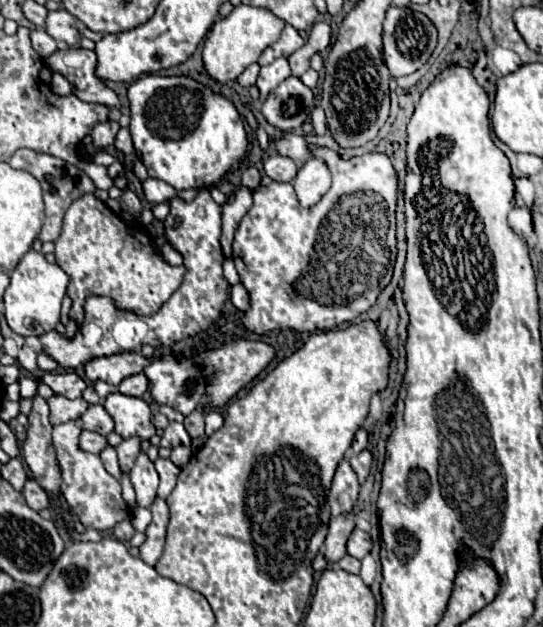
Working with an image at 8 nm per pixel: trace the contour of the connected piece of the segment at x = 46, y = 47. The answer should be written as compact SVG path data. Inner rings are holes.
M34 30L30 34L32 40L32 48L46 60L50 54L54 54L58 50L58 42L54 38L50 38L44 30Z

